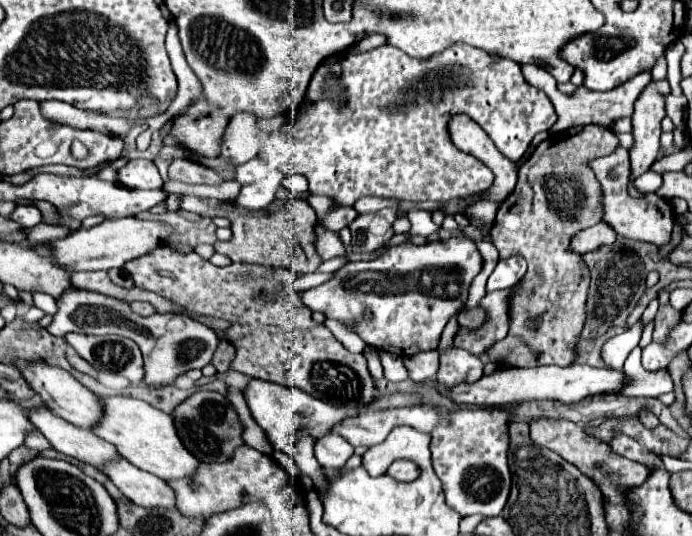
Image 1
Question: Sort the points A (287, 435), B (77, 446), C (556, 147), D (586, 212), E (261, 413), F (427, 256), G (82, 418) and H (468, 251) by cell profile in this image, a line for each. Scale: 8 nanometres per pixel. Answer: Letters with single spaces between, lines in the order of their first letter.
A E
B
C D
F H
G

